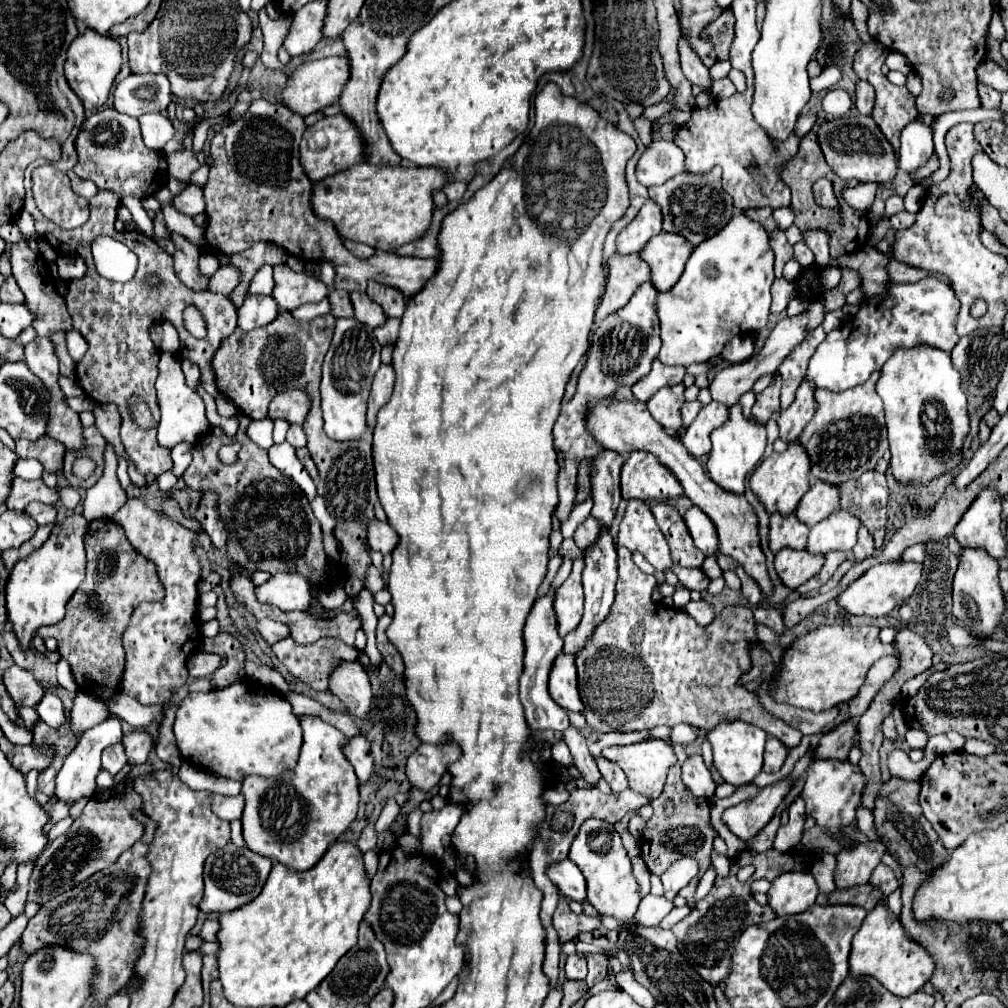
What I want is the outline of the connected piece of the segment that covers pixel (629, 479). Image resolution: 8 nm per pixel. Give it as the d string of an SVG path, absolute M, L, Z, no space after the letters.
M632 452L622 466L622 498L670 500L683 494L683 488L668 468L656 464L650 452Z

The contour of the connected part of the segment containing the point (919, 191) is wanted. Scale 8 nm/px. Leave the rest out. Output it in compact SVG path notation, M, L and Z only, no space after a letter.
M922 184L913 185L903 197L904 210L916 214L922 206L922 198L926 193L926 188Z

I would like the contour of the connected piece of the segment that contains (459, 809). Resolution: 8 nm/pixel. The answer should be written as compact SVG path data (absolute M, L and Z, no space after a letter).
M448 802L442 810L426 812L422 818L422 854L428 858L440 858L446 842L452 838L452 832L460 818L466 814L462 804Z

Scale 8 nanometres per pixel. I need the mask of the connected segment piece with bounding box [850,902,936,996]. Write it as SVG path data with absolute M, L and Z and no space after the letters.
M878 902L878 906L868 912L864 918L864 924L856 932L852 940L852 952L850 952L850 974L862 976L870 974L878 978L892 994L896 996L910 996L912 992L920 990L928 978L932 976L936 964L930 956L930 952L918 944L914 938L908 938L904 934L904 924L900 916L896 916L886 904Z

